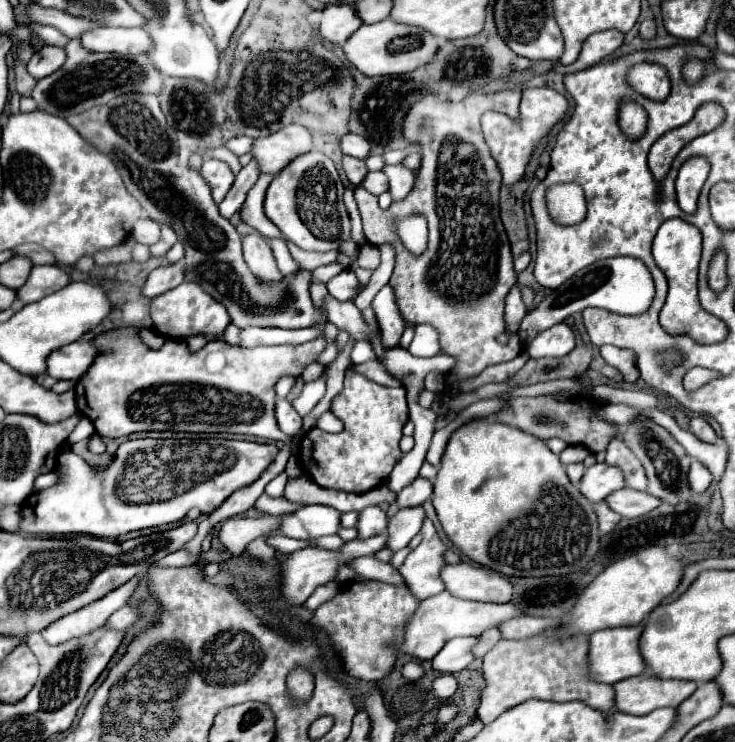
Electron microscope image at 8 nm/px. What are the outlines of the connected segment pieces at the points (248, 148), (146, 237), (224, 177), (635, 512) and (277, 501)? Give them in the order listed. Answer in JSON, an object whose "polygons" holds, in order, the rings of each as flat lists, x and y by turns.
{"polygons":[[[240,136,240,138,228,140,228,142,226,142,226,148,232,150,236,156,242,156,242,154,252,152,252,142,254,142,254,140,248,140,246,136]],[[140,218,132,226,132,236,136,236,136,240,142,244,156,244,160,238,160,226,150,218]],[[206,158,202,168,200,168,200,174,208,182,214,202,220,204,224,200,228,188,234,182,234,174,230,172,230,166,226,162,220,162,220,160,214,160,214,158]],[[622,488,606,498,606,504,618,512,624,518,636,518,652,512,652,508,658,508,662,502,656,500,656,496,648,492,638,492,634,488]],[[262,494,256,502,254,502,254,508,262,514,290,514,294,510,300,508,300,504,292,504,284,498,272,498,268,494]]]}

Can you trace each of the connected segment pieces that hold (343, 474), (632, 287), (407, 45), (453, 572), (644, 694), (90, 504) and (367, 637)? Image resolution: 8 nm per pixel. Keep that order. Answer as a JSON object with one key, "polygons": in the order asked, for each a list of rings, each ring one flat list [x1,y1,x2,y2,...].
{"polygons":[[[348,370,346,378,344,378,344,388,332,400,330,410,336,418,340,418,344,422,344,430,338,434,328,434,320,428,310,428,304,434,304,438,300,442,300,462,302,462,304,472,308,472,308,476,324,488,356,492,356,494,372,490,380,482,384,484,388,474,392,472,392,468,402,458,402,450,400,450,398,442,402,438,402,428,408,422,408,406,404,400,404,388,384,388,384,386,378,386,376,382,368,380,366,376,362,376,354,370]],[[608,258,598,260,592,266,580,270,574,278,564,282,560,290,546,296,540,306,528,312,520,324,518,336,524,342,532,342,542,330,566,320,570,314,582,312,584,308,608,308,616,310,618,314,642,314,650,308,654,298,654,282,644,264,636,258]],[[390,18,376,24,362,24,344,44,346,58,366,76,384,76,384,74,404,74,428,64,440,48,440,40,424,28,396,24]],[[468,562,456,566,452,564,444,566,442,580,446,584,446,590,466,600,506,604,512,600,512,592,514,592,510,580,504,574]],[[648,672,614,684,616,704,626,714,650,714,656,708,680,706,696,688,690,680,662,680]],[[224,438,198,444,198,448,192,450,198,458,182,458,182,448,186,446,172,440,128,440,120,444,112,464,102,472,94,472,94,468,72,450,62,452,58,458,58,470,64,470,64,480,48,490,32,492,20,504,22,522,18,532,118,538,132,530,178,522,190,508,200,508,204,514,210,514,234,490,258,480,278,454,276,444]],[[370,580,366,584,352,582,344,584,336,598,324,602,314,612,312,624,330,634,332,644,340,652,344,668,350,676,382,680,392,672,398,660,398,646,402,644,406,626,418,606,420,600,416,600,406,586,392,586,378,580]]]}

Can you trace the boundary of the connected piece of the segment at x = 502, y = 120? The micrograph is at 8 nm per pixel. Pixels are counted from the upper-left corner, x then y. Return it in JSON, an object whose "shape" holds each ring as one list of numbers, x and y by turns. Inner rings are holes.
{"shape":[[528,88,522,94,522,102,520,102,520,120,512,120,504,114,498,112,486,112,482,116,482,132,484,132,484,140,494,156,494,160,502,160,498,162,500,170,502,170,502,178,506,186,512,186,514,182,518,182,524,174,524,168,532,156,534,150,534,140,542,140,552,126,560,120,562,114,568,112,568,100,552,90,552,88],[496,154,500,154,496,158]]}

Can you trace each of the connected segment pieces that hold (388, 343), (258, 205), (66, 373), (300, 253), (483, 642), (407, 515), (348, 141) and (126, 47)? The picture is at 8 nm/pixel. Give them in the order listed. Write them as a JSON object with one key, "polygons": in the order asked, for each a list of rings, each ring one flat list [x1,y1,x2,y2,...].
{"polygons":[[[386,284,374,298,372,308,376,312,378,324,380,324,380,338,384,348,396,348,400,346,400,336,406,328,406,322,396,306,396,296,390,284]],[[260,174,256,184,248,190,248,196,240,208,240,218,266,238,282,238,282,232,264,214,264,196,268,184,274,180,272,174]],[[92,340,72,342,48,356,46,374,56,380,78,380,88,370,96,354,98,350,92,346]],[[288,242,288,250,290,250,292,258,298,262,298,266,304,268,304,270,310,270,310,272,312,272,314,268,318,268,318,266,332,264,332,262,336,260,336,256,338,256,338,252,324,252,324,254,304,252,304,250,300,250,296,244,292,244,292,242]],[[488,630,488,632,484,632,484,634,480,636,480,644,474,648,474,656,476,656,476,658,482,658,482,656,484,656,488,650,492,650,500,640,502,640,500,630]],[[422,506,398,510,390,518,390,524,388,524,388,534,390,534,388,548,396,552,396,550,408,546,408,542,420,532,424,518,426,518,426,512]],[[346,134,346,136,342,138,342,152,348,154,348,156,366,160,368,154,370,154,370,144,368,144,368,140,364,140,364,138,358,136,358,134]],[[96,28,82,36,82,42,92,52,140,54,152,52,152,38,144,28]]]}

